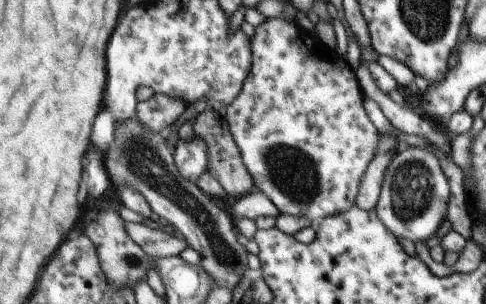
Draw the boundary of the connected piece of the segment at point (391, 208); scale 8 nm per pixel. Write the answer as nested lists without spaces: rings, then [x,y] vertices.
[[[414,146],[406,147],[398,151],[387,167],[374,210],[396,239],[425,241],[446,220],[449,191],[449,181],[437,155]]]

